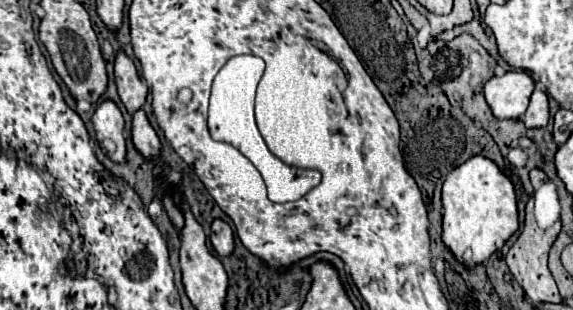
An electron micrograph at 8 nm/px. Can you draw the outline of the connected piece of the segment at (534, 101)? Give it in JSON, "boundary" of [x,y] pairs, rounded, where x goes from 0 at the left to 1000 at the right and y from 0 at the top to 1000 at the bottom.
{"boundary":[[[935,284],[928,316],[925,316],[925,342],[911,381],[918,413],[946,413],[956,400],[960,361],[956,361],[956,310],[949,290]]]}

